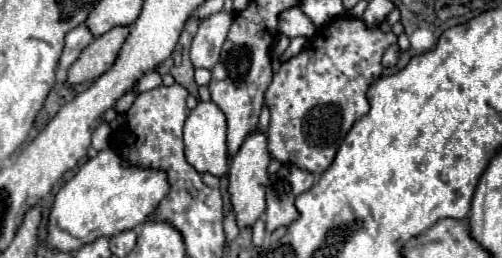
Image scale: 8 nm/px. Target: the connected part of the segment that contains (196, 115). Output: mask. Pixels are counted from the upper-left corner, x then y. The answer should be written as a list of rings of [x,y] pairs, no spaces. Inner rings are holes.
[[[198,102],[194,110],[190,110],[184,122],[184,154],[186,160],[200,172],[210,172],[214,176],[222,176],[228,172],[228,156],[226,156],[226,118],[224,112],[214,102]]]

